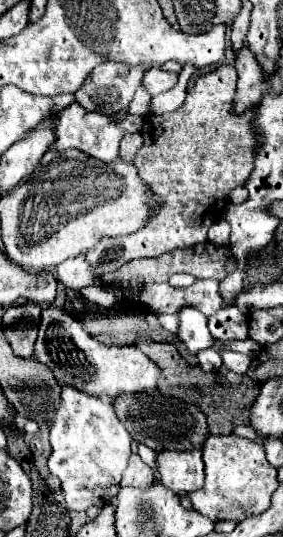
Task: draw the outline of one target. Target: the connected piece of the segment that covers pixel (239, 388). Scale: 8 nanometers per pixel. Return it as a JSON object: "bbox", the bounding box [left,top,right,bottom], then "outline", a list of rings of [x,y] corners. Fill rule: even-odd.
{"bbox":[135,340,261,434],"outline":[[[135,340],[135,346],[143,354],[147,354],[147,358],[151,358],[161,370],[159,392],[187,400],[199,406],[201,412],[207,414],[209,434],[233,434],[235,426],[249,424],[249,418],[251,418],[249,410],[255,398],[259,396],[259,388],[261,388],[255,380],[251,380],[249,376],[231,374],[231,372],[227,372],[227,380],[225,380],[225,376],[221,376],[219,372],[203,372],[199,366],[189,366],[187,360],[177,352],[173,344],[161,344],[153,340]]]}

